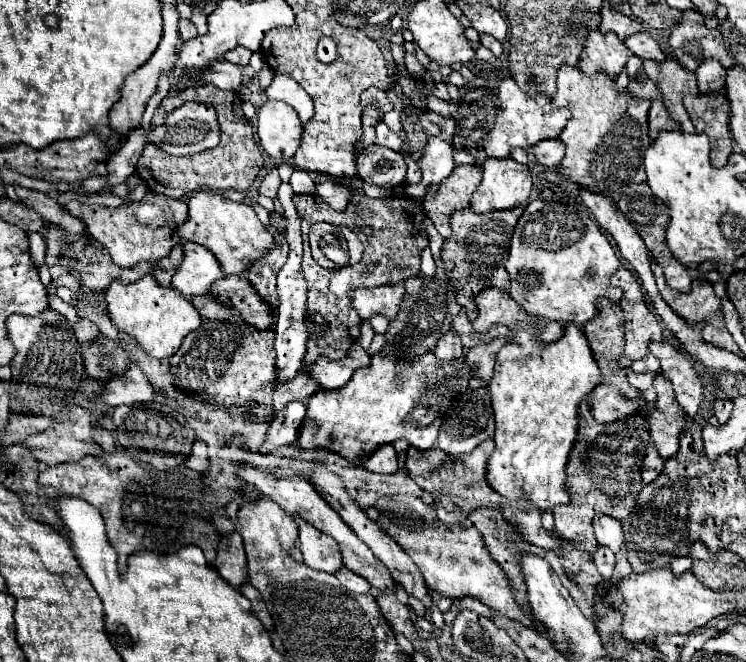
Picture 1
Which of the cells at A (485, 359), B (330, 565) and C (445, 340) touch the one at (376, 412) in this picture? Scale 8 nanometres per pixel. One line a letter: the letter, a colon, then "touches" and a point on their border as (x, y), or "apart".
A: touches (469, 364)
B: apart
C: touches (445, 360)

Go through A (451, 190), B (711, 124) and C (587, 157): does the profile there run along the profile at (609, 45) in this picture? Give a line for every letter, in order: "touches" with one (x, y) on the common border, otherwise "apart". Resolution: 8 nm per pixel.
A: apart
B: apart
C: touches (596, 73)

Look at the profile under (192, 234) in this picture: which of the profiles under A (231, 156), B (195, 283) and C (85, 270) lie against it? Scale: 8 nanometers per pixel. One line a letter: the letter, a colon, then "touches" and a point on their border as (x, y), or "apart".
A: touches (203, 190)
B: touches (210, 252)
C: apart

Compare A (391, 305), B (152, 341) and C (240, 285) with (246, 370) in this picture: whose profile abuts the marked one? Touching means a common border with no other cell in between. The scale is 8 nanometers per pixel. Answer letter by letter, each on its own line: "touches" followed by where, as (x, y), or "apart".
A: apart
B: touches (190, 332)
C: touches (252, 324)

